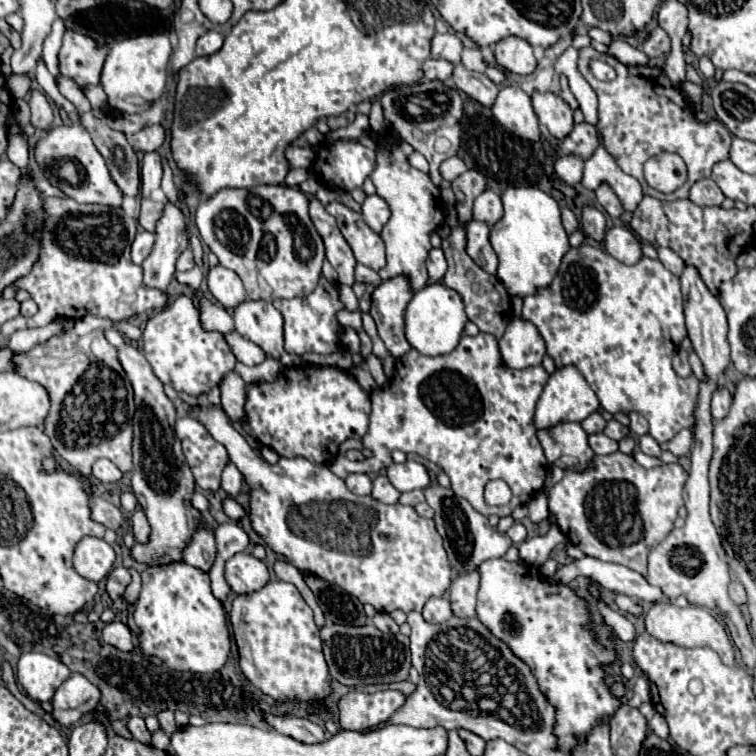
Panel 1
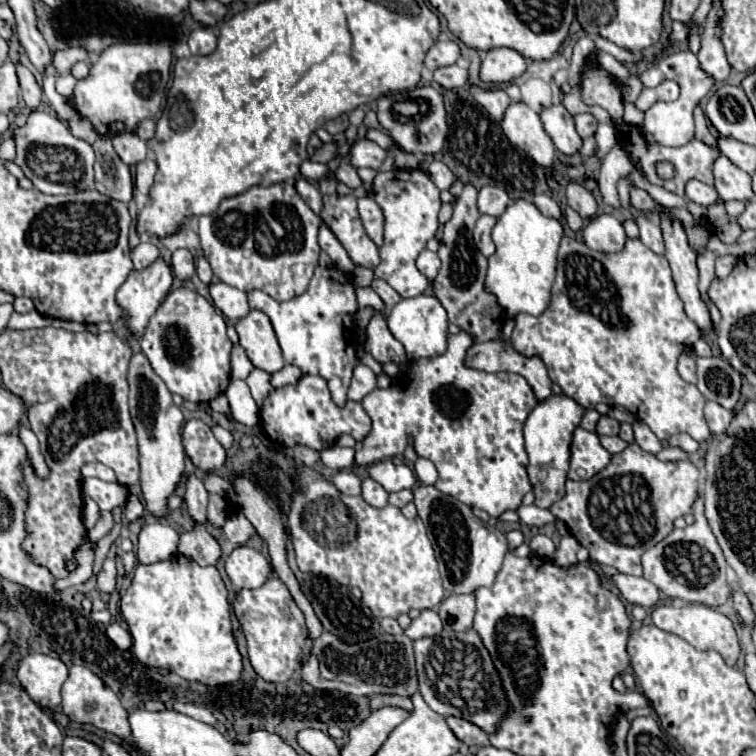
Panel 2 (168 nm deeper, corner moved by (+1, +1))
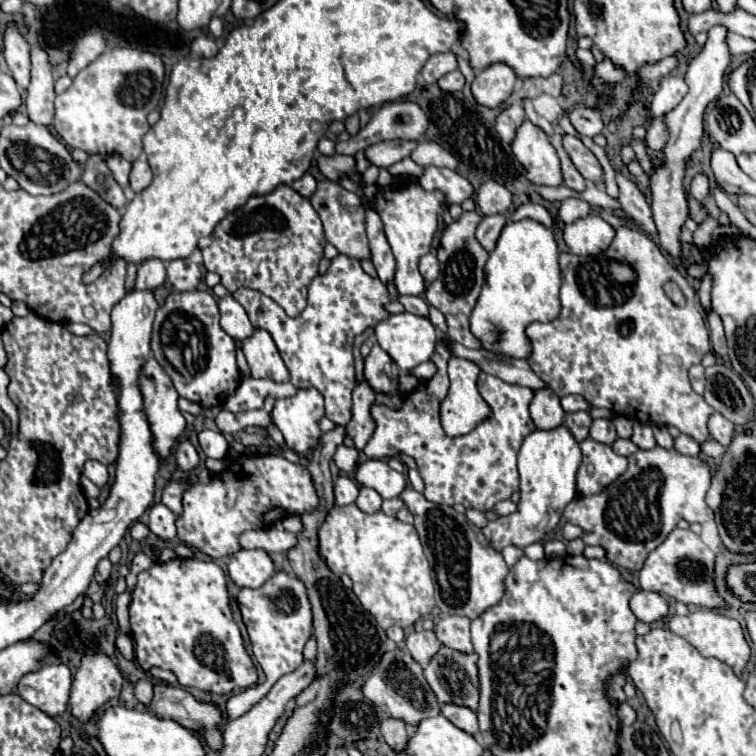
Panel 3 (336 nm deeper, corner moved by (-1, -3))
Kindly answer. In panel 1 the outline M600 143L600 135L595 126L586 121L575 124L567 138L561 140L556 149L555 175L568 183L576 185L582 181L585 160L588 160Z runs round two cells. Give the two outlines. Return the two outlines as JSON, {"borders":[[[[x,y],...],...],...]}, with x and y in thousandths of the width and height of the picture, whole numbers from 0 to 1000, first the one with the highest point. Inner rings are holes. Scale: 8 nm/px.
{"borders":[[[[770,160],[769,164],[761,164],[753,180],[739,188],[735,197],[737,208],[762,204],[772,213],[778,212],[791,189],[794,189],[794,179],[790,168]]],[[[762,204],[739,206],[734,212],[734,231],[751,245],[762,245],[770,239],[772,217],[774,213]]]]}

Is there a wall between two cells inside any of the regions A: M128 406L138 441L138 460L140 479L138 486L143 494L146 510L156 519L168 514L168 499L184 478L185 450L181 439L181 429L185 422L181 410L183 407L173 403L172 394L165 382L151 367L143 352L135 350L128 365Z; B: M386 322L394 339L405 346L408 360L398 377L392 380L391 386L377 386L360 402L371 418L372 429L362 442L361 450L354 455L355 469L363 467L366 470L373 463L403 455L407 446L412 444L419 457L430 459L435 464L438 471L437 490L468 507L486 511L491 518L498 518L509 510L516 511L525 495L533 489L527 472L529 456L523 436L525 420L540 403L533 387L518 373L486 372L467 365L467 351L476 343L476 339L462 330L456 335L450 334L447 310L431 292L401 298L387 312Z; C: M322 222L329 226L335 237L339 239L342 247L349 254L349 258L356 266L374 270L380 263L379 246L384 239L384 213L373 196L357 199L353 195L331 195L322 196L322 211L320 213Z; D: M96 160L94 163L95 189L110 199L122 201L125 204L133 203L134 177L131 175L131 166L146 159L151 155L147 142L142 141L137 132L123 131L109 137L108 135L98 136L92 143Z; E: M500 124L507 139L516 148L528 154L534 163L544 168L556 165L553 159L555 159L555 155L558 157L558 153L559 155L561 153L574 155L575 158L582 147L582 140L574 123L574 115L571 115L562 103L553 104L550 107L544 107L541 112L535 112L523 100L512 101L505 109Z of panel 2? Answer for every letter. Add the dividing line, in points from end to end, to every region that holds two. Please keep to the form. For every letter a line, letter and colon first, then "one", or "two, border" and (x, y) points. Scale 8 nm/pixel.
A: one
B: two, border (450, 334), (446, 340), (445, 350), (441, 354), (408, 360)
C: two, border (358, 199), (357, 212), (365, 233), (378, 247)
D: two, border (111, 137), (114, 151), (130, 166)
E: two, border (538, 112), (542, 128), (557, 153)

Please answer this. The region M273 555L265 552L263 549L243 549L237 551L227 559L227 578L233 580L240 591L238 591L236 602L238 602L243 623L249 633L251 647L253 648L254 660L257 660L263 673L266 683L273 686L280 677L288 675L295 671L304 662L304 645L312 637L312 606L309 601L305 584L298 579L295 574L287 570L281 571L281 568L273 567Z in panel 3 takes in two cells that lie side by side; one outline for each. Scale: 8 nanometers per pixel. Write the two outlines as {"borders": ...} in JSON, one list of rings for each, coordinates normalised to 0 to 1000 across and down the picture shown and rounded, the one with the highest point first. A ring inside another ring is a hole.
{"borders":[[[[321,726],[300,739],[300,765],[317,778],[341,778],[365,758],[361,734],[348,726]]],[[[369,751],[345,776],[317,778],[312,796],[329,837],[335,872],[345,881],[352,903],[361,907],[370,896],[399,880],[402,853],[413,843],[413,802],[403,772],[385,755],[377,758]]]]}

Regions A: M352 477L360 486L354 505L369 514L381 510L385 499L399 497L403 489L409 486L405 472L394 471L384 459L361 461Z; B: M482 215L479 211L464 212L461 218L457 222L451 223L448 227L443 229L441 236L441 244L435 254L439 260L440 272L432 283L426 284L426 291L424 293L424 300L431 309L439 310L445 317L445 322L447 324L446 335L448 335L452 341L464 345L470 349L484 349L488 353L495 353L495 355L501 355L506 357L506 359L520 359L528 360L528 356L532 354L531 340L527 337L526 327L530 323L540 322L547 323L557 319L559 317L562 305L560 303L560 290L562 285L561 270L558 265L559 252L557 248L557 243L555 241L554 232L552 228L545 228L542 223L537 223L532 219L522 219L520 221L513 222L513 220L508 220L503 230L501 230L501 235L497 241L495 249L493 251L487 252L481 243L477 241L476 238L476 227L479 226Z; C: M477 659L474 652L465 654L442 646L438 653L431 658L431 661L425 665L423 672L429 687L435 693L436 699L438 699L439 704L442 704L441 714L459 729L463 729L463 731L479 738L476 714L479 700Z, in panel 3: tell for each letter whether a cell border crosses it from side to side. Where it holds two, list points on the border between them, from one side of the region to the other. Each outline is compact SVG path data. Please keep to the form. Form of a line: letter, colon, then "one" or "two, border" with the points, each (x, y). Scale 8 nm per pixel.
A: two, border (360, 486), (364, 485), (372, 488), (383, 500)
B: two, border (489, 252), (482, 269), (484, 283), (469, 315), (470, 332), (480, 342), (481, 347)
C: two, border (442, 704), (454, 702), (469, 706), (475, 712)

